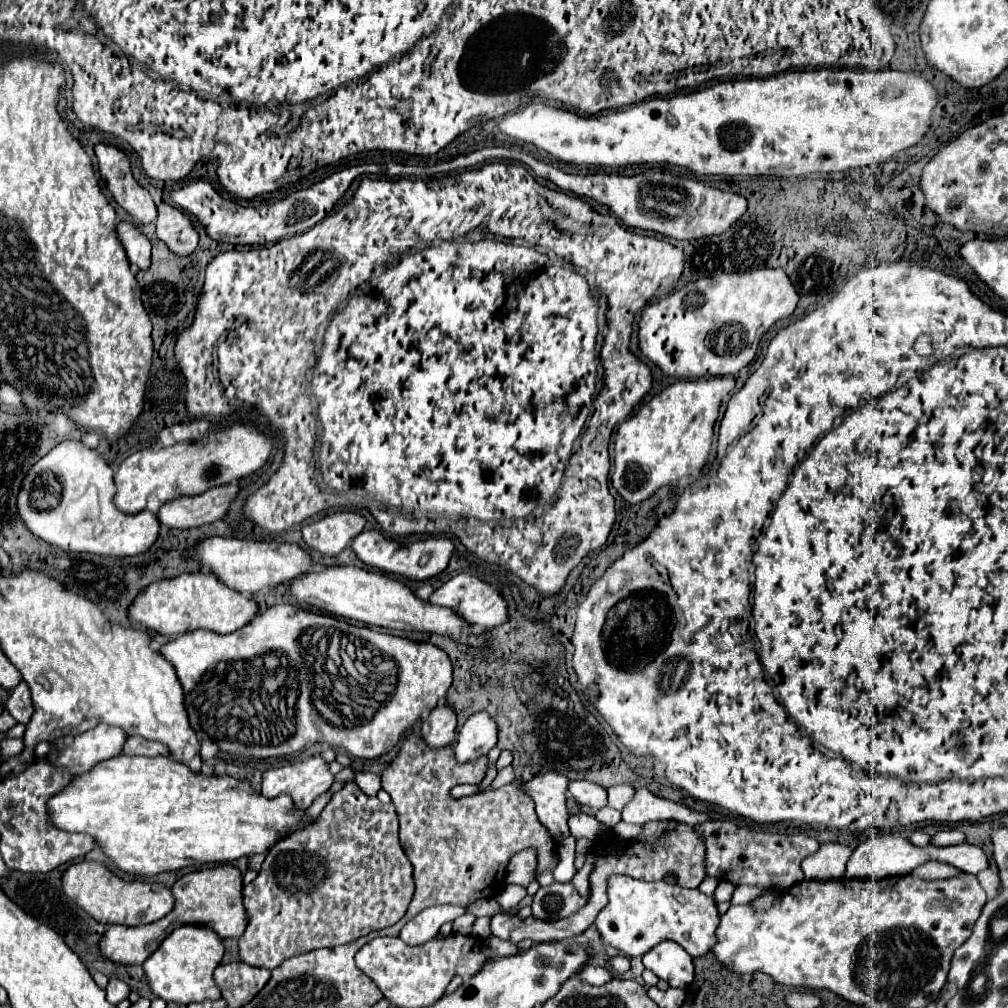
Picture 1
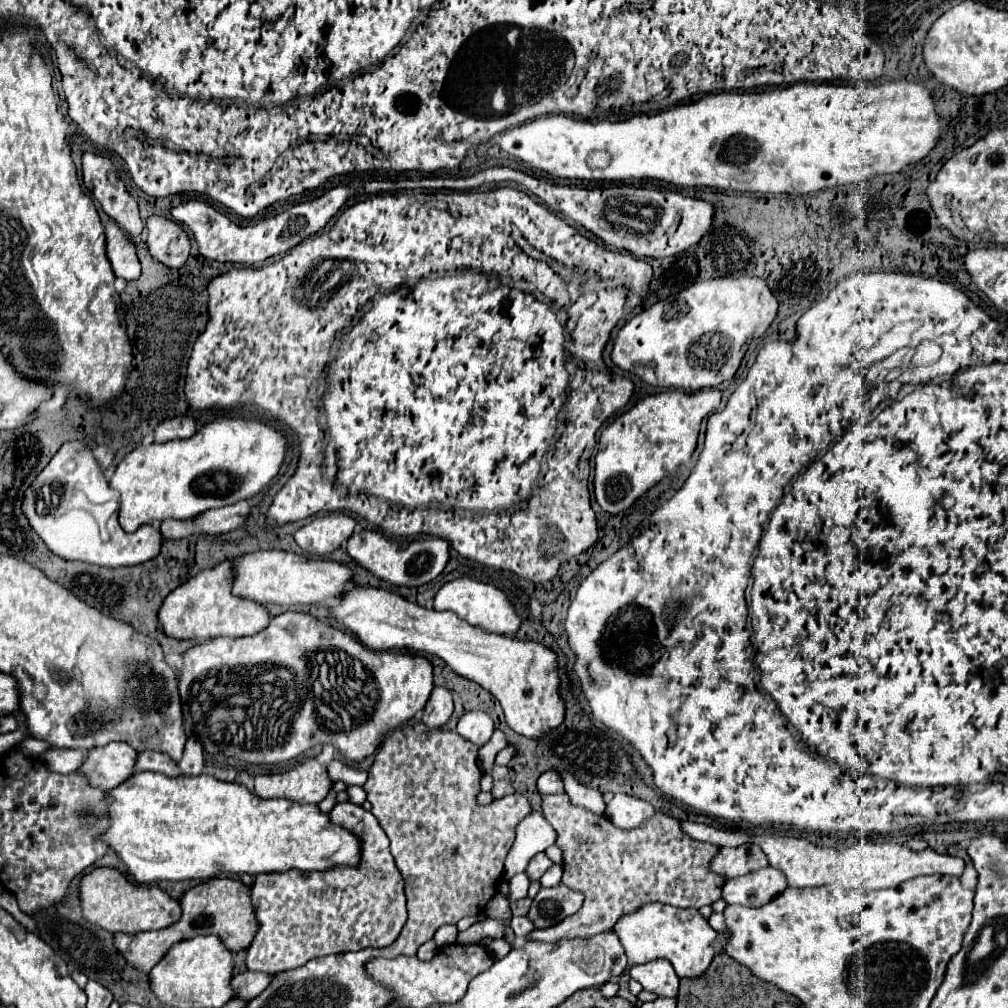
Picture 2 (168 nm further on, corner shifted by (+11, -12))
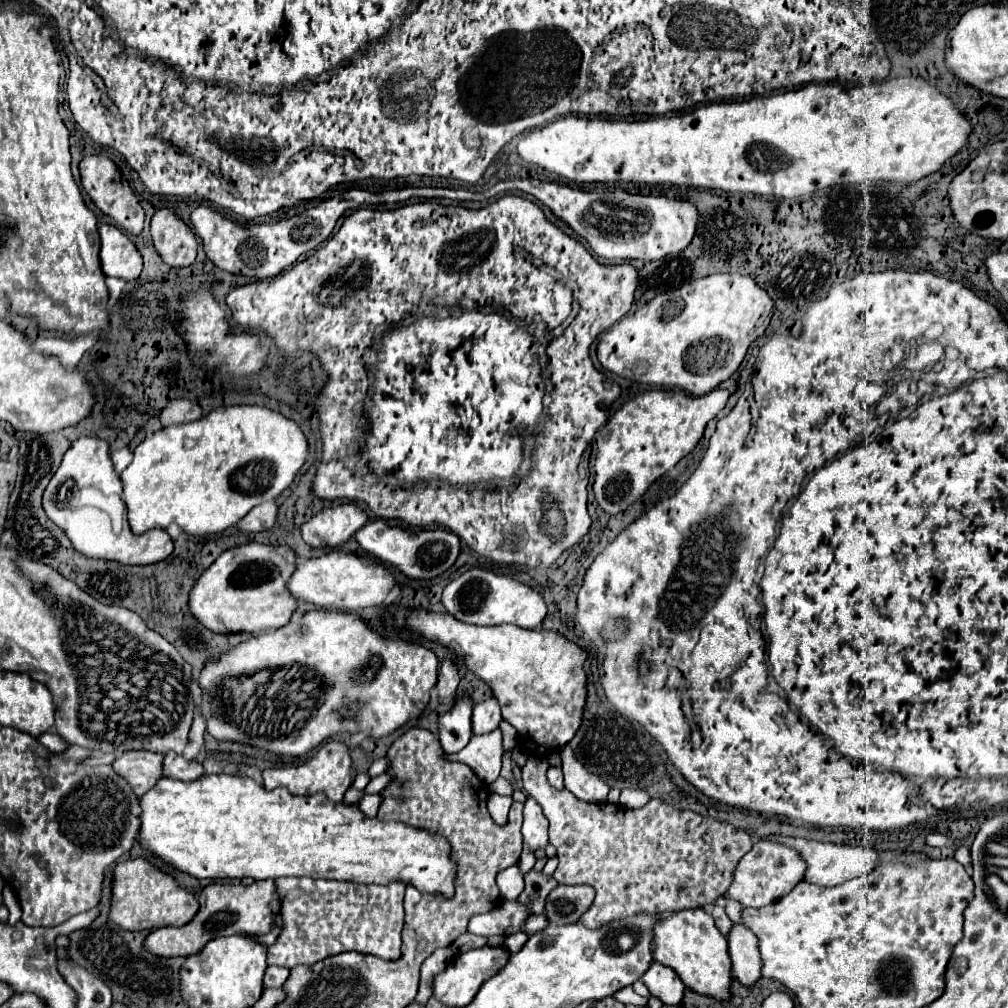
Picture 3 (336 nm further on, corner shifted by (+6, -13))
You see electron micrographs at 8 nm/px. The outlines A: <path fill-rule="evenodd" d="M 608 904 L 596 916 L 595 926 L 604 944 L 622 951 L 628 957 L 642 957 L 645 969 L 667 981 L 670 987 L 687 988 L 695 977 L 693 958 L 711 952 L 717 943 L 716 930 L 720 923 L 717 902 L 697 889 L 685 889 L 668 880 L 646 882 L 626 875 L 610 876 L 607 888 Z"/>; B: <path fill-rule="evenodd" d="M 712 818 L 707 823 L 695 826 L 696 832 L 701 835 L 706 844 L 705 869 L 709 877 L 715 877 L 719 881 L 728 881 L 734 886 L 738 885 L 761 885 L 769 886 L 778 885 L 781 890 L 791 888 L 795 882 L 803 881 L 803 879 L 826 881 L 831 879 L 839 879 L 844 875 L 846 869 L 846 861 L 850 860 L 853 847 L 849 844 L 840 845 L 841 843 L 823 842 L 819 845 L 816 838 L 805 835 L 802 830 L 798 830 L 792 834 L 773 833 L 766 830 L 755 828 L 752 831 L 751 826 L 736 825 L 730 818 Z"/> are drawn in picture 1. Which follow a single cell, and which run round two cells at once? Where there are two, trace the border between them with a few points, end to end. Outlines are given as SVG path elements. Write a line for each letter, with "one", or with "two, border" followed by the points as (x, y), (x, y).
A: two, border (641, 956), (662, 940), (669, 939), (673, 940), (693, 957)
B: two, border (820, 845), (815, 852), (808, 854), (799, 863), (805, 878)

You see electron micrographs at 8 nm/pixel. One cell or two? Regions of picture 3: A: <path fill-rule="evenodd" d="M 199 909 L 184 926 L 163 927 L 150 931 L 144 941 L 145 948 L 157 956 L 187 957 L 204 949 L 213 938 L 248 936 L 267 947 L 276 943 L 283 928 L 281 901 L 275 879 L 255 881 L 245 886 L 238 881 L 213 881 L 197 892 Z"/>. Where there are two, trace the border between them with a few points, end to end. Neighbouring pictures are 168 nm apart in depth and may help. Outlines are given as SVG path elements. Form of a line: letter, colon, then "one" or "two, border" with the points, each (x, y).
A: one

